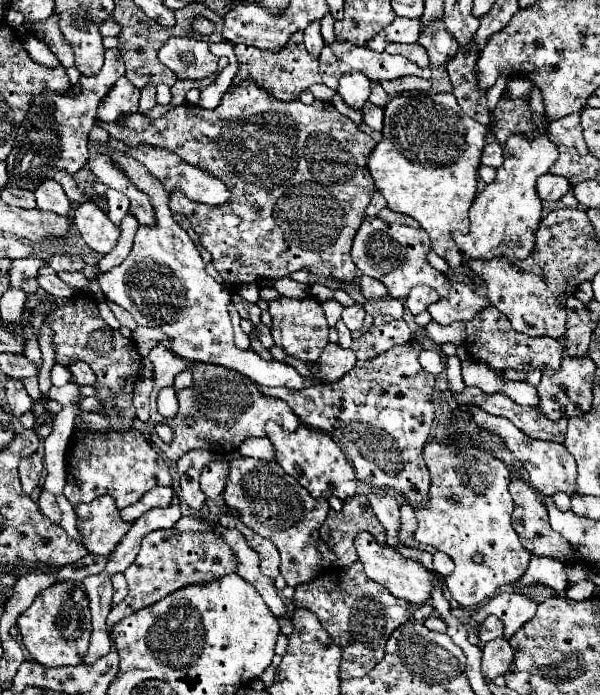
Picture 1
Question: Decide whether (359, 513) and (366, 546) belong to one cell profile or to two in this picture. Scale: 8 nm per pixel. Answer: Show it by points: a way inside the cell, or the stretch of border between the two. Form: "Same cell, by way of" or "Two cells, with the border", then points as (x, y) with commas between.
Two cells, with the border (358, 561), (358, 556), (354, 545), (354, 539), (357, 534), (360, 534), (364, 531), (369, 532), (369, 534), (372, 534), (381, 544), (386, 544)

